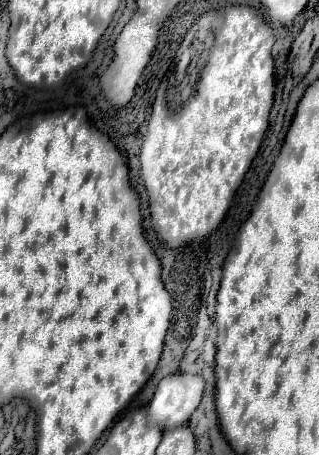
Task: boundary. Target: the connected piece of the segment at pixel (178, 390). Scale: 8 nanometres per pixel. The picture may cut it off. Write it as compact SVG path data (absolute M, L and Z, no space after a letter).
M173 374L159 382L149 404L149 420L161 430L173 430L189 422L189 416L201 402L203 378L191 374Z

